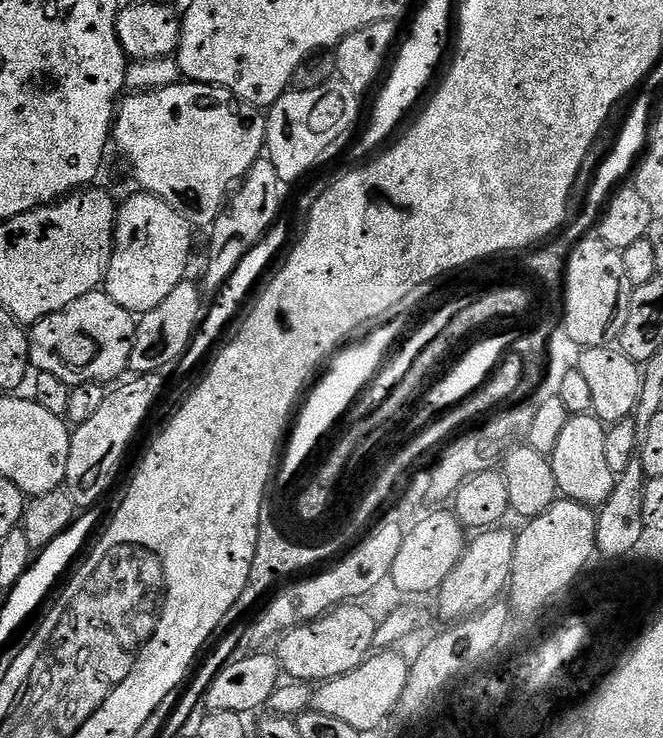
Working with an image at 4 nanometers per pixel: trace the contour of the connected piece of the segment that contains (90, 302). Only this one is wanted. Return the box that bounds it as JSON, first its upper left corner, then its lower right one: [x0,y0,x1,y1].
[28,292,137,386]

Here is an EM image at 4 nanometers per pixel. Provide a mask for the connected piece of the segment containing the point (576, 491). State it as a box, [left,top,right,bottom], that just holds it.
[552,415,617,510]

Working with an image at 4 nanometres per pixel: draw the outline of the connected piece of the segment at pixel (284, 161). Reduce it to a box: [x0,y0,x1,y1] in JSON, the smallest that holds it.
[266,82,360,186]

